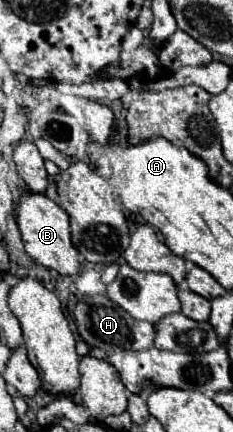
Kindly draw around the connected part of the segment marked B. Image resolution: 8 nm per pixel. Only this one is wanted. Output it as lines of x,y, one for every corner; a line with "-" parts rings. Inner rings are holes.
31,194
23,196
17,208
17,220
25,244
25,252
29,258
33,258
39,266
47,270
55,270
61,276
77,276
81,270
79,252
75,250
71,242
71,230
69,230
69,216
67,212
57,206
53,200
49,200
45,194

